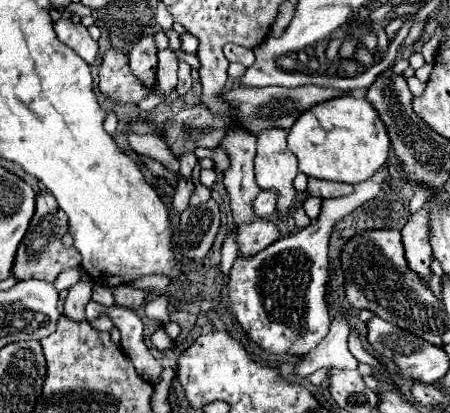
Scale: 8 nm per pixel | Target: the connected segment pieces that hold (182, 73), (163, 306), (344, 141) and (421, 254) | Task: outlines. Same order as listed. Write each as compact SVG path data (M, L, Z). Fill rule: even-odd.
M180 63L180 69L178 69L178 85L176 85L176 91L178 95L184 95L192 85L192 77L190 77L190 65L188 63Z
M163 295L149 302L145 306L145 314L151 318L160 318L167 314L168 298Z
M340 95L306 109L288 131L288 149L298 157L298 169L308 177L362 183L388 159L390 139L376 109L364 97Z
M422 207L416 215L410 217L402 229L402 243L412 271L428 281L432 263L432 247L428 243L428 207Z

